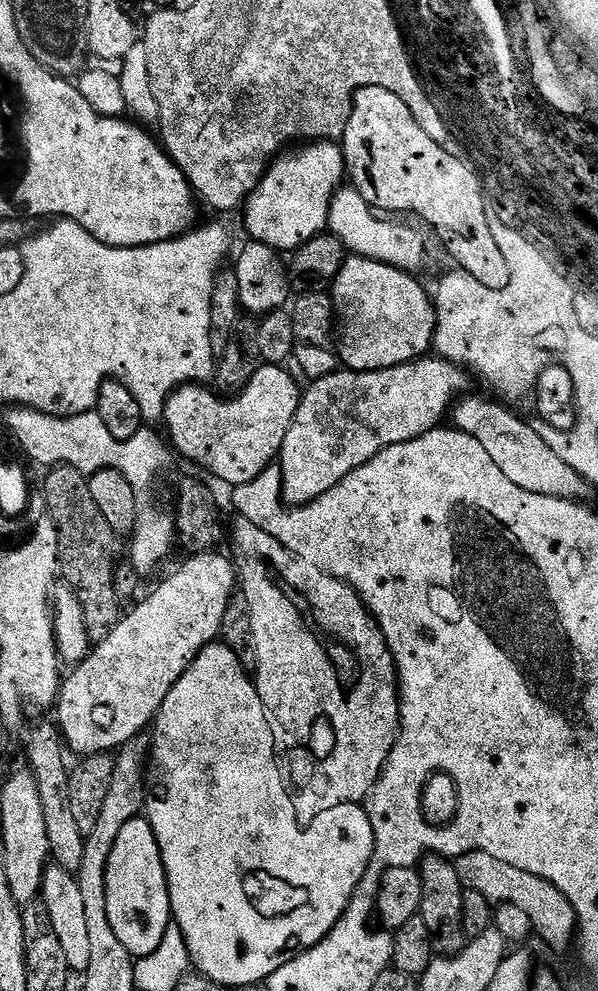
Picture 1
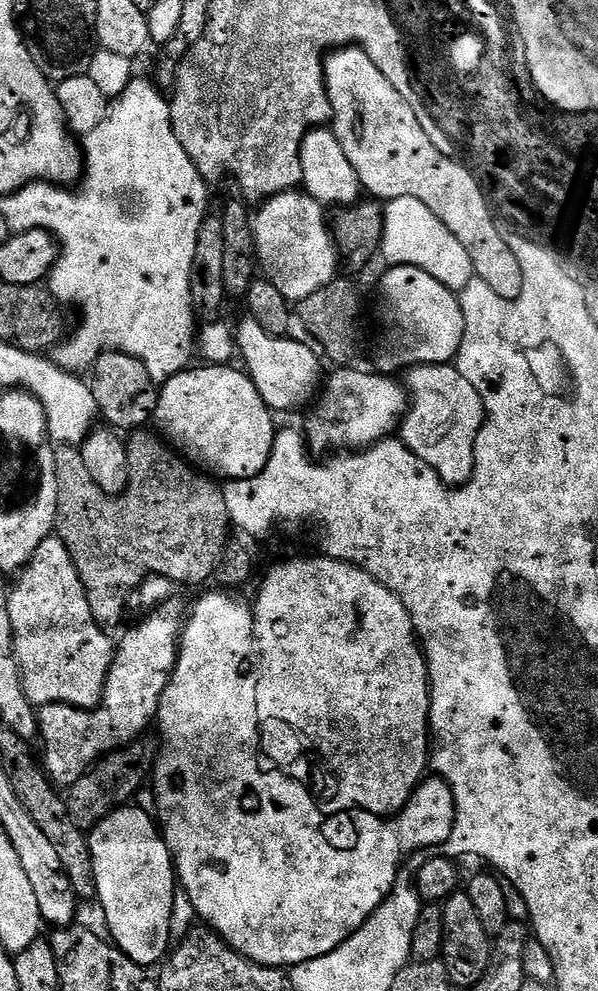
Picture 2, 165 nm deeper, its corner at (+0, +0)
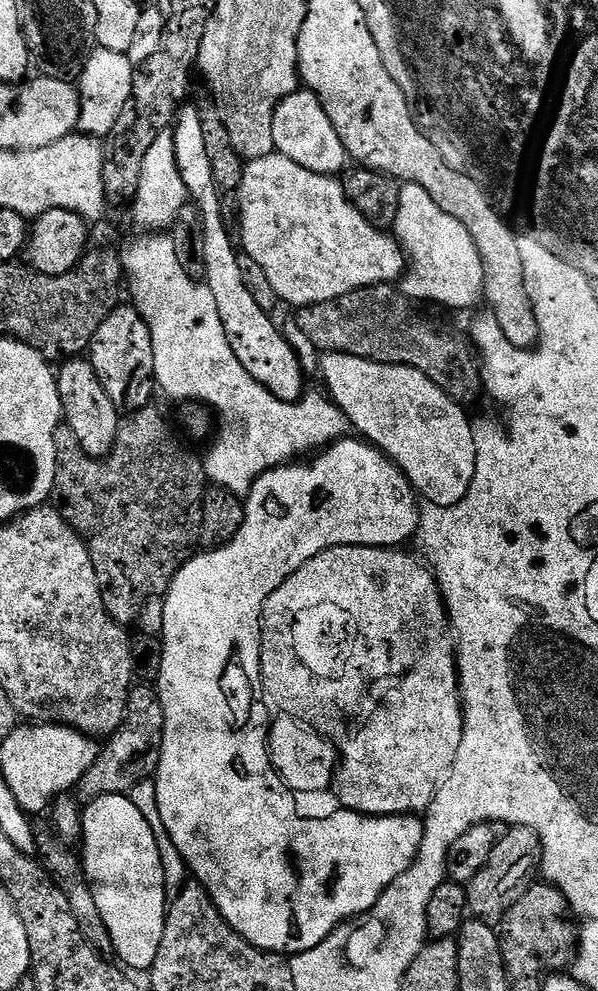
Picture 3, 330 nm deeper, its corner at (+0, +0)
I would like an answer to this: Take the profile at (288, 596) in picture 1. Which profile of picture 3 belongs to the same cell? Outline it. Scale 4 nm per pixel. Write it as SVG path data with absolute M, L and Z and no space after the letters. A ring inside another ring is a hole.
M342 546L341 548L327 548L322 554L318 554L310 562L306 562L296 571L290 578L286 578L282 582L282 586L278 586L278 590L274 590L274 594L270 594L268 601L264 603L264 618L260 621L260 678L264 681L264 690L267 699L280 707L279 711L283 715L290 716L300 722L300 724L316 725L332 743L333 748L338 753L338 770L344 774L344 788L338 784L335 785L334 791L340 806L346 807L352 804L350 810L354 810L365 816L379 816L381 818L404 818L409 814L427 813L428 807L432 804L433 798L436 796L436 789L440 787L441 780L447 777L452 771L452 763L458 754L458 746L462 746L462 734L464 733L464 715L462 705L460 703L460 683L456 674L456 650L454 641L450 635L450 625L448 623L448 614L444 607L444 597L440 595L440 587L436 584L436 576L428 567L427 563L419 555L404 552L408 550L397 550L396 548L363 548L363 546Z

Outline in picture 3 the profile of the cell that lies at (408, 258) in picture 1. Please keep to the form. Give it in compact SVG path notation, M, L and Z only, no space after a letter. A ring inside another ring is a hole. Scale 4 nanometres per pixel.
M297 90L276 107L274 114L275 151L286 158L298 162L306 170L314 170L314 174L336 176L345 171L350 157L342 146L342 138L338 138L338 130L330 122L326 110L313 92Z

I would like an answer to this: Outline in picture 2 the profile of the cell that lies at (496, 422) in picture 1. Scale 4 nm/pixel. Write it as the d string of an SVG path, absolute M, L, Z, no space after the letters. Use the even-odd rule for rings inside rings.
M416 364L407 372L410 403L398 428L399 439L440 475L443 484L459 486L465 483L466 466L471 465L472 449L486 423L482 398L452 364Z

